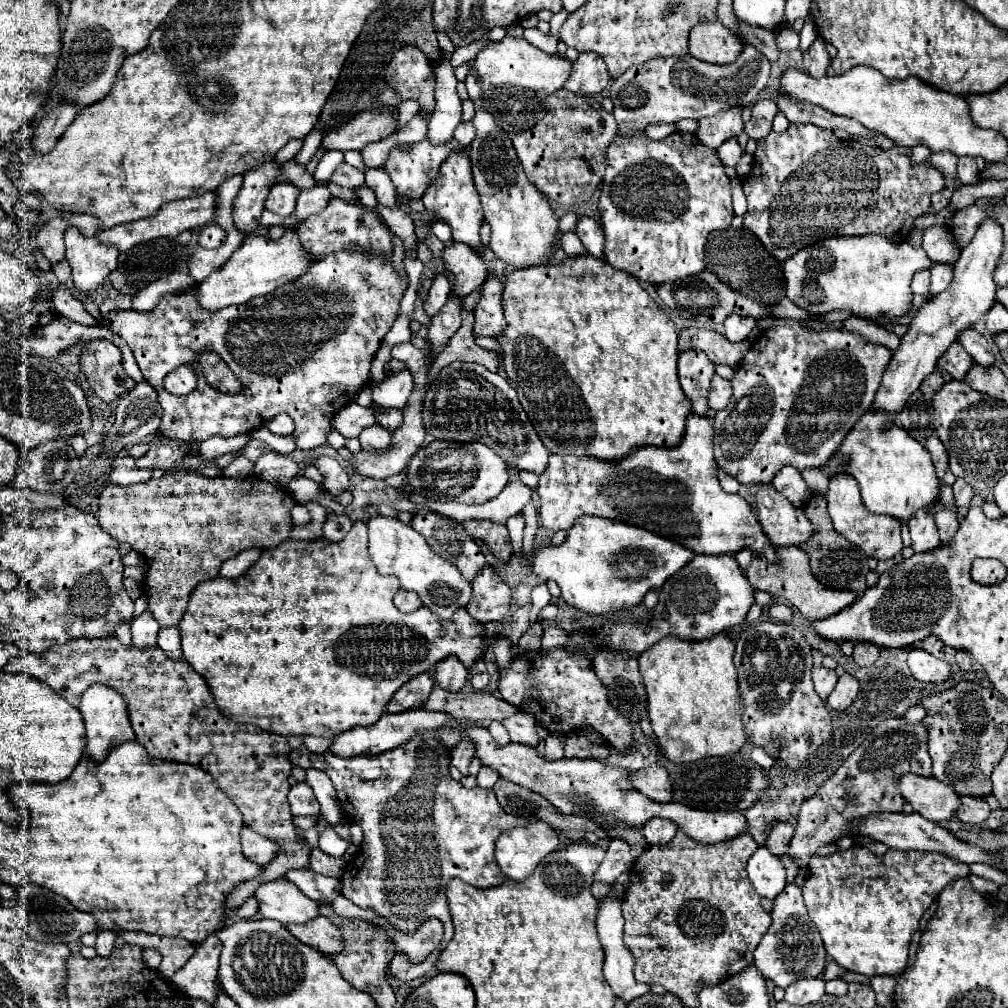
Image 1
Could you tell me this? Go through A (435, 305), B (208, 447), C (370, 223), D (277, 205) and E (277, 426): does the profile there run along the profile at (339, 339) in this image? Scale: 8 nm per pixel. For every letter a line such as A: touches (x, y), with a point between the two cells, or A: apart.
A: apart
B: touches (225, 437)
C: touches (360, 247)
D: apart
E: touches (284, 413)

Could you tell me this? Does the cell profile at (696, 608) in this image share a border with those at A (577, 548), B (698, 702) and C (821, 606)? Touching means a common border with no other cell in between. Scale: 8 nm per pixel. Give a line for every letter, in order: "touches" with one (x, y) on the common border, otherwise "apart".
A: touches (676, 572)
B: touches (682, 638)
C: touches (749, 582)

